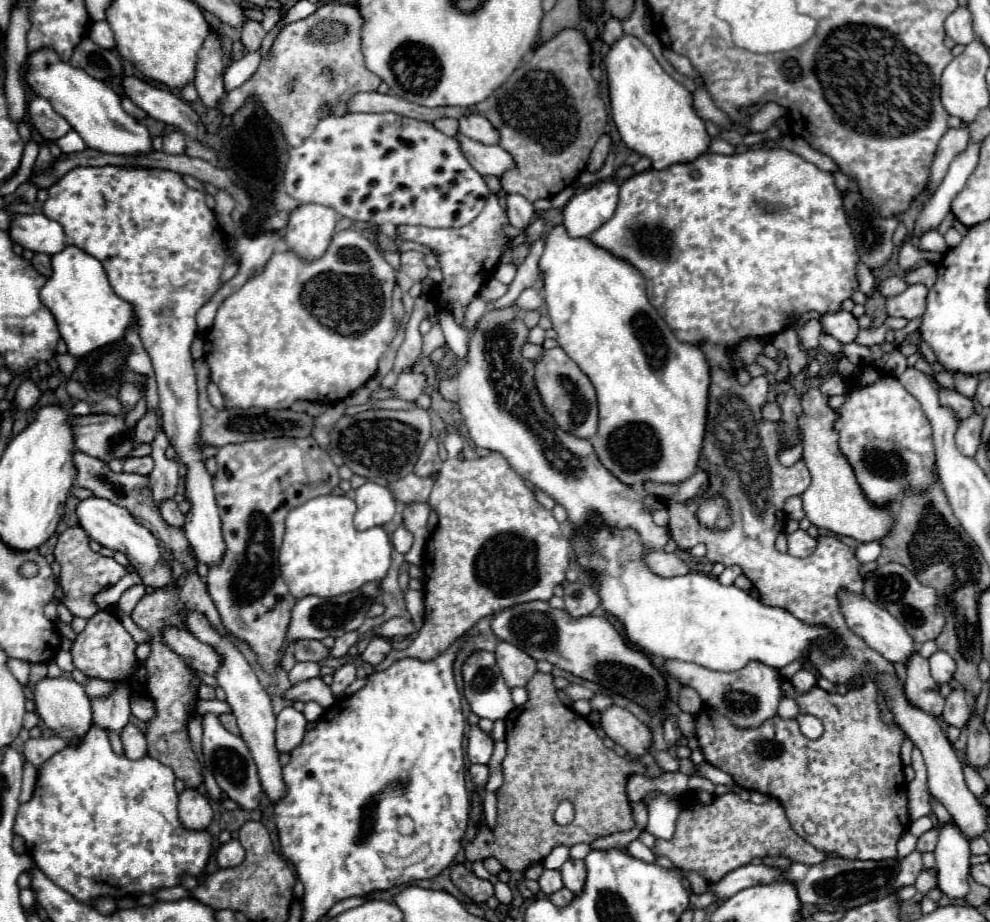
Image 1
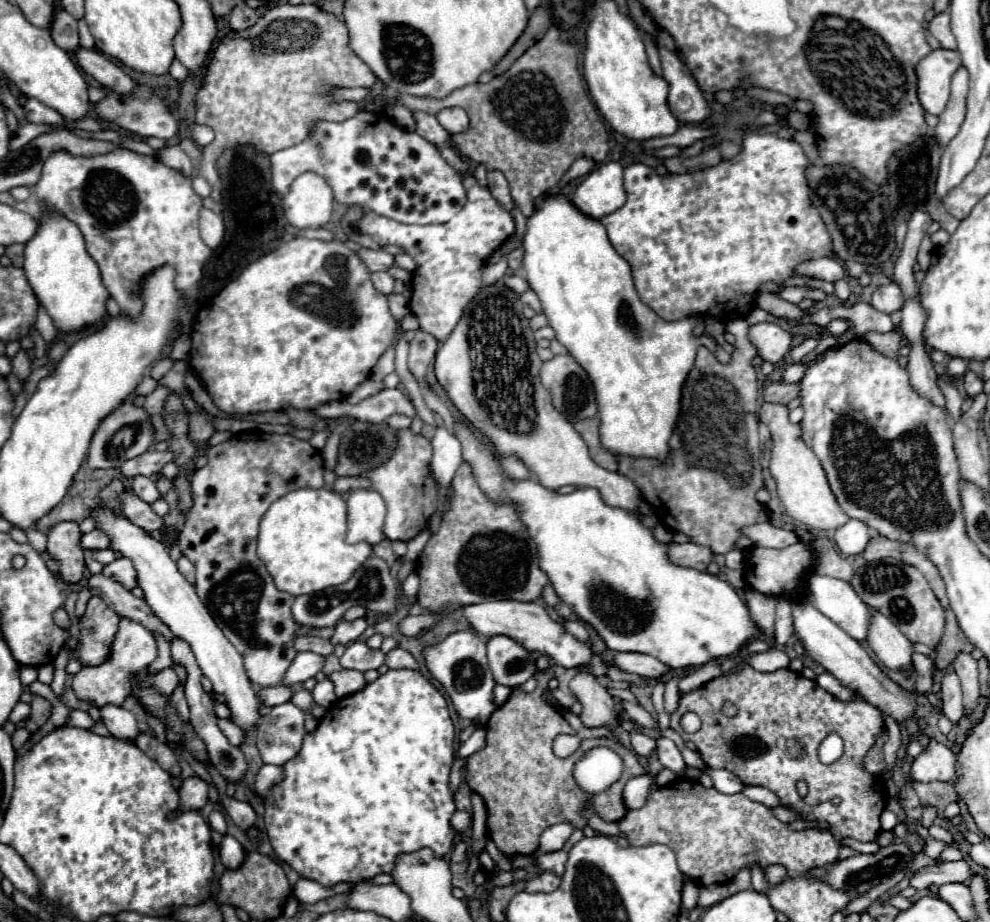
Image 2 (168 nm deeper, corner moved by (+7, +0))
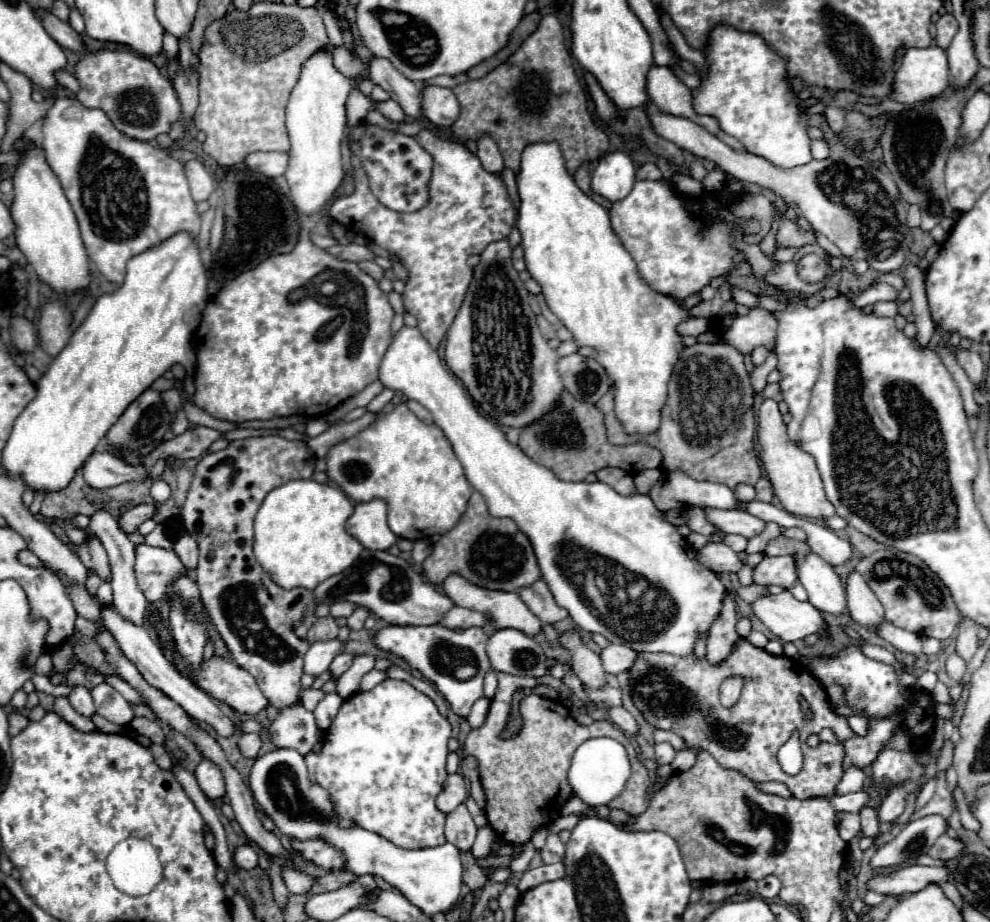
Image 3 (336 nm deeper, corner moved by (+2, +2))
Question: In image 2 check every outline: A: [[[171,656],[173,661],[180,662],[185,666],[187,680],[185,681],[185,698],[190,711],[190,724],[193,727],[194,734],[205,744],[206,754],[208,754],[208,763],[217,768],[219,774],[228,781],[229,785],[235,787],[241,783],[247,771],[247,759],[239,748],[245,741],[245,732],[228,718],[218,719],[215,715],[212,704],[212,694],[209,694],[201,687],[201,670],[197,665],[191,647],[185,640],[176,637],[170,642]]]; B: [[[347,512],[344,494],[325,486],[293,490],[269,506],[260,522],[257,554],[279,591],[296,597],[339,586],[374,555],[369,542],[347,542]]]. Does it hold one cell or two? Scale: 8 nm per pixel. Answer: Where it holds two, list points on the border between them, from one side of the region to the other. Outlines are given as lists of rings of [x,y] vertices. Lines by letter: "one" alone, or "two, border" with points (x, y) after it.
A: two, border (219, 719), (220, 731), (233, 745), (238, 747)
B: one

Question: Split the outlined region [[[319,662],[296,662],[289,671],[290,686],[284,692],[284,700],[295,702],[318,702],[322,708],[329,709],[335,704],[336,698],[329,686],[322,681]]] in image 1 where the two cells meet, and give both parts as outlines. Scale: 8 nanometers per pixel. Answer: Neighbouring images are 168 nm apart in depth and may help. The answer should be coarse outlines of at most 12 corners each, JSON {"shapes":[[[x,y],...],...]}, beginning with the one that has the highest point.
{"shapes":[[[296,662],[290,683],[321,677],[319,662]],[[321,677],[290,686],[284,700],[318,702],[329,709],[336,698]]]}

